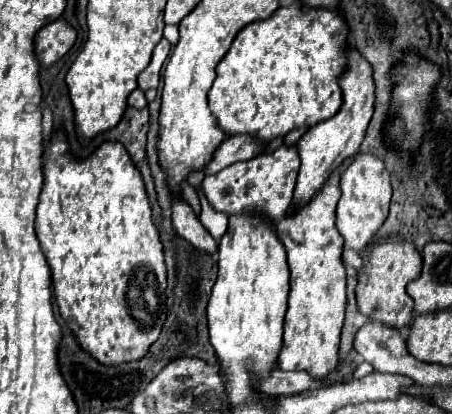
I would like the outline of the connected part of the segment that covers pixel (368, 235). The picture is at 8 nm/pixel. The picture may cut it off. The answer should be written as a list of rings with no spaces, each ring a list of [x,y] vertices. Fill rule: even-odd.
[[[357,153],[357,159],[341,175],[341,199],[337,203],[337,229],[345,239],[345,249],[363,251],[375,237],[389,213],[391,183],[383,161],[375,155]]]

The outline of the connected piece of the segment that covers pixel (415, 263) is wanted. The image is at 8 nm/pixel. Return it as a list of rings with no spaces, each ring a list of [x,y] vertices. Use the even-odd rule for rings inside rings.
[[[385,239],[363,251],[363,269],[359,271],[357,305],[363,315],[381,321],[393,329],[405,329],[413,321],[413,299],[407,293],[407,283],[421,275],[421,255],[409,241]],[[367,277],[367,283],[365,283]]]

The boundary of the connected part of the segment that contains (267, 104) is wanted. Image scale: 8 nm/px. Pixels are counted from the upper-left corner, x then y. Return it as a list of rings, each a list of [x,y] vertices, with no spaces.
[[[295,1],[289,7],[279,7],[269,19],[251,23],[241,29],[231,49],[217,65],[217,77],[209,91],[209,109],[217,125],[229,135],[251,135],[261,143],[285,137],[293,129],[313,127],[335,115],[343,103],[337,77],[345,67],[343,43],[349,29],[337,11],[301,9]]]

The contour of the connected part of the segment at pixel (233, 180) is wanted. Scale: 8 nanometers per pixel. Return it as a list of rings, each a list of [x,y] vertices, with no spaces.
[[[281,145],[273,153],[265,153],[259,157],[253,157],[249,161],[229,165],[215,175],[205,175],[205,179],[201,181],[201,191],[207,197],[209,205],[215,211],[225,213],[227,217],[259,215],[275,225],[291,207],[297,173],[299,173],[299,153],[297,153],[295,145],[291,145],[291,147]]]

